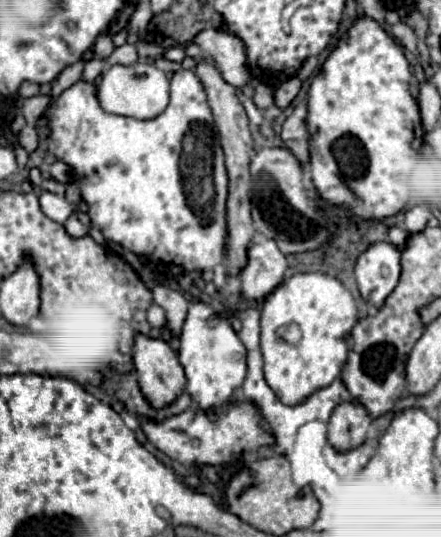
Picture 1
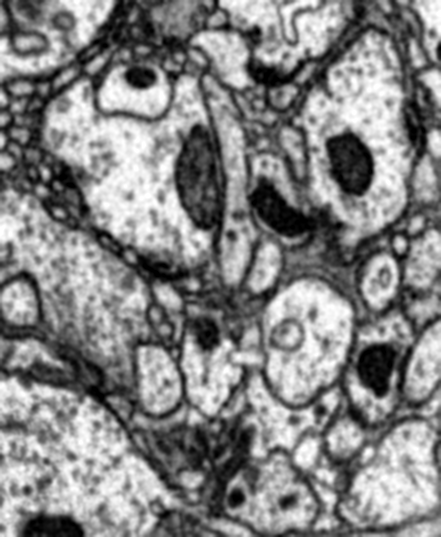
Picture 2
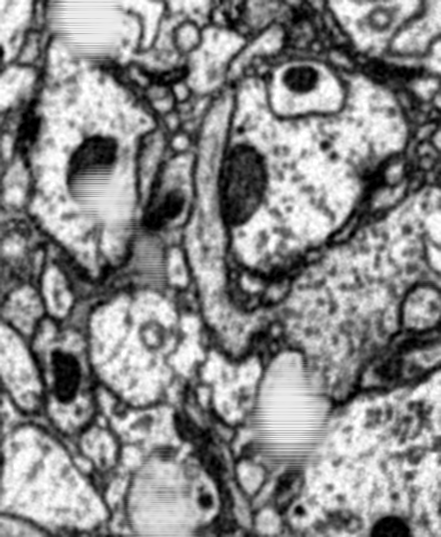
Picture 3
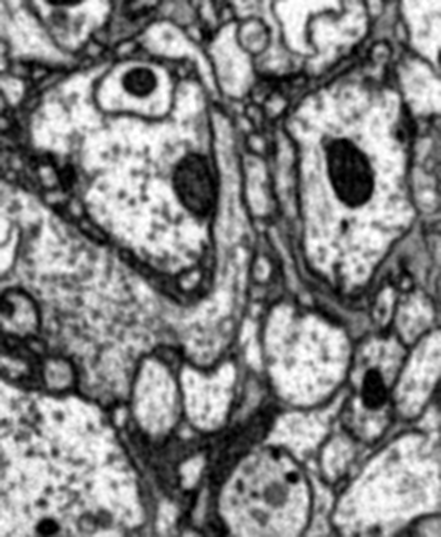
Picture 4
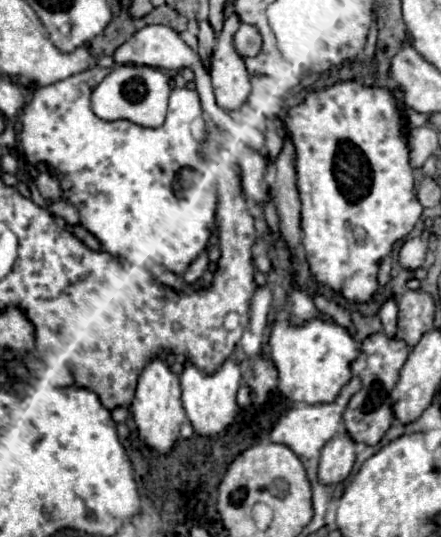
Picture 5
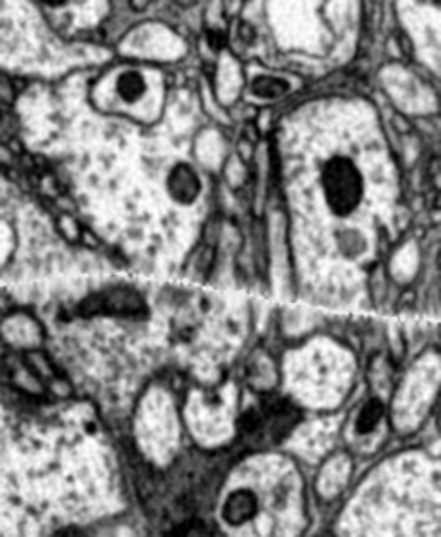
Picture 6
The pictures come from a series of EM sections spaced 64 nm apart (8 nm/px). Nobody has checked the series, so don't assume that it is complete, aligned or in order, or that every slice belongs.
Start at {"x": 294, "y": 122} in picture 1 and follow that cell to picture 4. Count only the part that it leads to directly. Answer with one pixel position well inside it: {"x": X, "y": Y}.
{"x": 285, "y": 175}

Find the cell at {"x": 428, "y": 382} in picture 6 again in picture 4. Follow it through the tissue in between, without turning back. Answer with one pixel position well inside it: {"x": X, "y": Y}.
{"x": 426, "y": 364}

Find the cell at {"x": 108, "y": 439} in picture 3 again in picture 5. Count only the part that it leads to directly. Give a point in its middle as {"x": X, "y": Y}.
{"x": 338, "y": 457}

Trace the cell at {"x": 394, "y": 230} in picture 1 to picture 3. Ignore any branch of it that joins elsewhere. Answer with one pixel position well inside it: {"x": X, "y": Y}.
{"x": 37, "y": 255}

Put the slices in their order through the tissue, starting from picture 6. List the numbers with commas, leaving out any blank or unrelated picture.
6, 5, 4, 3, 2, 1

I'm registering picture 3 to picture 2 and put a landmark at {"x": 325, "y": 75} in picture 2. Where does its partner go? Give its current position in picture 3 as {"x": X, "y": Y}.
{"x": 115, "y": 75}

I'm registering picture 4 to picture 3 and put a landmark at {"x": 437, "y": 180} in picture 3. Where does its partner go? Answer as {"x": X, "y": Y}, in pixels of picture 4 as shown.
{"x": 3, "y": 180}

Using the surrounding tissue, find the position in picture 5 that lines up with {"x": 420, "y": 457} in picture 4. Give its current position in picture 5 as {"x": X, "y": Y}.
{"x": 424, "y": 451}

